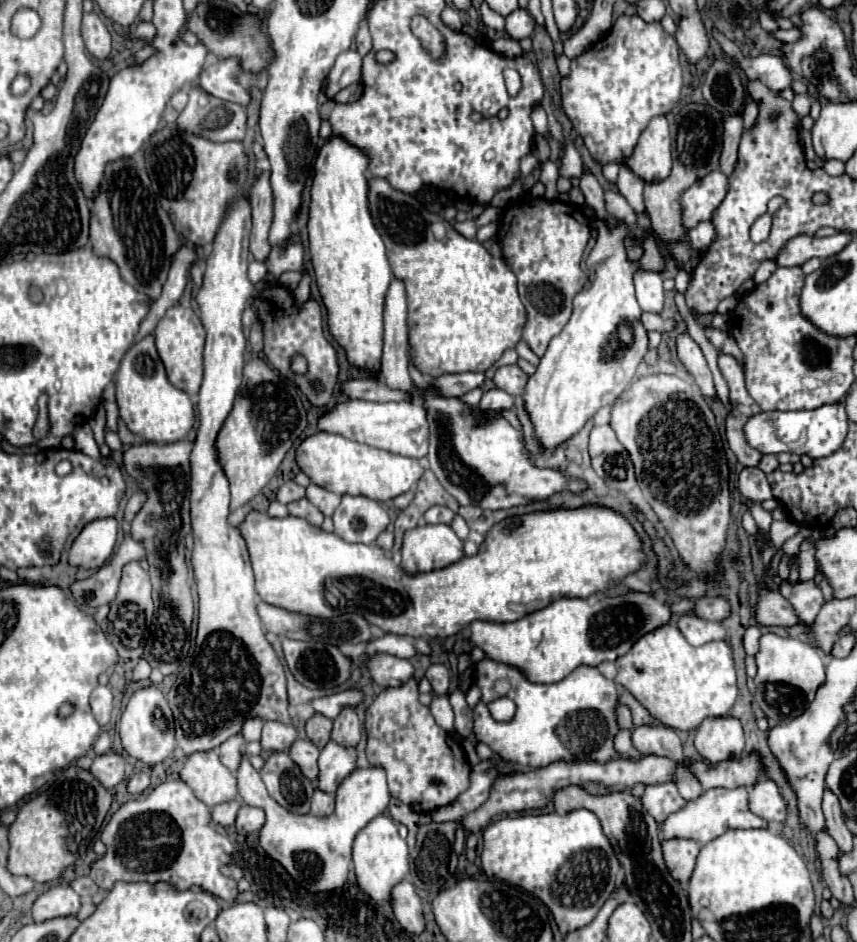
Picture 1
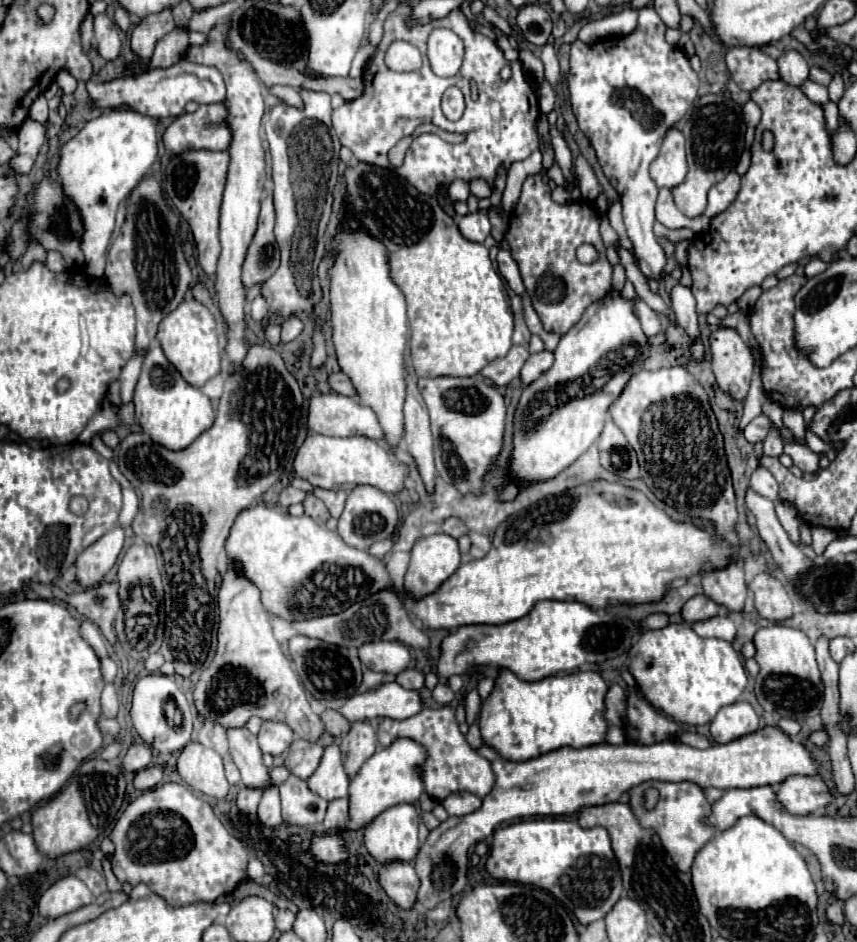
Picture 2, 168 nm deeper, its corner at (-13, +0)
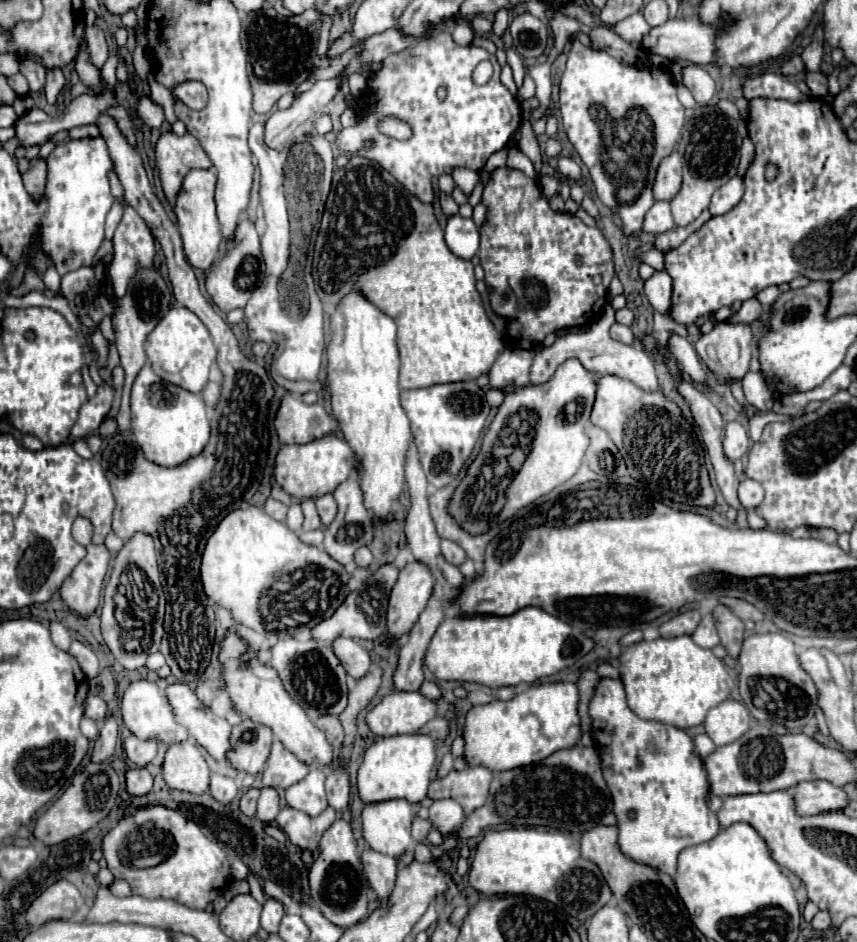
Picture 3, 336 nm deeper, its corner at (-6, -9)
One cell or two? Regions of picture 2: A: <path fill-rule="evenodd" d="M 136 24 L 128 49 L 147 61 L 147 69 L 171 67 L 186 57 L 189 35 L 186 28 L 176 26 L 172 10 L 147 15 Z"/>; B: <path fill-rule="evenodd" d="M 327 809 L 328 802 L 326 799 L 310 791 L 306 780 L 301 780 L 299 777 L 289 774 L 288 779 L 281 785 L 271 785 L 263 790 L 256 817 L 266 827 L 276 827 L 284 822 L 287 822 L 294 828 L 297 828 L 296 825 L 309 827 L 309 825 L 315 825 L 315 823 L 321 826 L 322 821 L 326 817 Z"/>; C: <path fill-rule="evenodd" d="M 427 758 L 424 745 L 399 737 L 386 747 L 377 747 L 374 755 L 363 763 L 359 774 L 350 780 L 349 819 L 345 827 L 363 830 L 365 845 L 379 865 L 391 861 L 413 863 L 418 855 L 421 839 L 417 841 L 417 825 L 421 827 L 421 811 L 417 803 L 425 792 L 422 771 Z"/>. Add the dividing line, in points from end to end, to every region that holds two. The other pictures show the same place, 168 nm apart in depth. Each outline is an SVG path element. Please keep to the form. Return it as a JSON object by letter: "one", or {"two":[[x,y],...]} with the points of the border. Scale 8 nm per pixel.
{"A":{"two":[[176,28],[168,31],[154,45],[152,54],[147,61]]},"B":{"two":[[278,786],[281,818],[284,821]]},"C":{"two":[[416,804],[401,802],[389,806],[361,828]]}}

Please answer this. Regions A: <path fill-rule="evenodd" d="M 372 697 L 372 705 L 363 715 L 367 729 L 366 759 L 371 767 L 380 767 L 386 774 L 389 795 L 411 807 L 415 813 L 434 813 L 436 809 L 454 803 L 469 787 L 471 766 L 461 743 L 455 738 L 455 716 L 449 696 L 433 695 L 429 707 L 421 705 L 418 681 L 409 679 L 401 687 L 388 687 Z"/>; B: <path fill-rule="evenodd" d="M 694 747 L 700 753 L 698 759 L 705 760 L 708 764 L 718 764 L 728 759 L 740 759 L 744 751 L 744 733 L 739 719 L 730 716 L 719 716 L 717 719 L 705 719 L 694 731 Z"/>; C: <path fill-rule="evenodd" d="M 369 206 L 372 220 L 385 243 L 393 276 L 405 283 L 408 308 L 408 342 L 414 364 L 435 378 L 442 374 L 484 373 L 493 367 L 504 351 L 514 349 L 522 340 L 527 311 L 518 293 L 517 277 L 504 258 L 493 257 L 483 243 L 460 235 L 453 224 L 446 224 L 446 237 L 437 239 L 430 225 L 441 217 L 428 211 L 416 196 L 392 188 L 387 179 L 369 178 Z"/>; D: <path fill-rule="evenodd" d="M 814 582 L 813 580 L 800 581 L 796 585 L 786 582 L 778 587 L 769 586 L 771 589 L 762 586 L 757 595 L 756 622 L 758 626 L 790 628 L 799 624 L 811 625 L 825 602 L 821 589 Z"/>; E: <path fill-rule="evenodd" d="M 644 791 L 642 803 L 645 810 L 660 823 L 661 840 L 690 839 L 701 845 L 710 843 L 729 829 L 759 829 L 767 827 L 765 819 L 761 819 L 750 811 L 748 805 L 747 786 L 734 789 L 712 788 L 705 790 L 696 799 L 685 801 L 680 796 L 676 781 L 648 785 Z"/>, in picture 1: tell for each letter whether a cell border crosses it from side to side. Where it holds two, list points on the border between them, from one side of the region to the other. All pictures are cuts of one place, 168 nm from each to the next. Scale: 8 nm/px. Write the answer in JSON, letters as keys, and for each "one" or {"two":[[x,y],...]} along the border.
{"A":{"two":[[429,707],[434,720],[453,735]]},"B":"one","C":"one","D":{"two":[[778,587],[779,592],[793,606],[793,609],[803,623]]},"E":{"two":[[687,802],[684,806],[669,814],[660,823]]}}

